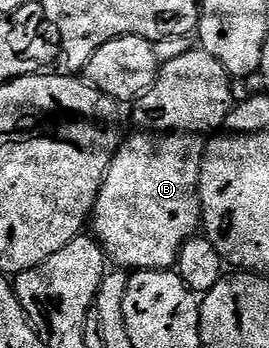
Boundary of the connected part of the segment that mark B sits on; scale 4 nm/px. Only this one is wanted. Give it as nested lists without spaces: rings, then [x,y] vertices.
[[[191,48],[188,52],[184,52],[184,56],[176,56],[176,60],[168,60],[161,63],[158,71],[158,79],[145,90],[141,98],[133,103],[135,134],[127,142],[125,139],[119,145],[117,152],[114,153],[114,159],[110,161],[110,167],[104,176],[102,187],[94,201],[94,212],[92,215],[92,226],[94,222],[93,237],[97,238],[98,243],[102,245],[102,250],[106,254],[107,259],[115,267],[127,272],[171,269],[177,263],[180,248],[189,238],[193,238],[199,233],[202,225],[202,201],[198,195],[198,181],[200,180],[200,172],[202,171],[202,155],[206,152],[208,139],[225,123],[226,116],[232,109],[230,85],[232,85],[232,79],[227,74],[226,69],[220,64],[220,60],[216,60],[216,56],[212,56],[207,50],[201,48]]]

